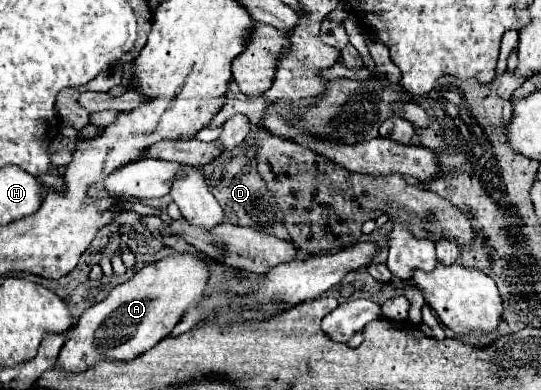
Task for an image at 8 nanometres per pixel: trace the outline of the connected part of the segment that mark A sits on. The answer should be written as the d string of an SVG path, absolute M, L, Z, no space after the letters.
M174 254L172 258L166 258L166 260L160 260L156 264L142 268L140 272L134 274L132 280L128 280L122 286L116 286L108 294L106 300L102 300L100 304L86 310L84 316L78 320L78 324L72 330L68 330L66 342L60 350L56 366L64 372L76 374L76 372L90 370L98 362L104 362L104 360L130 362L130 360L138 358L140 354L144 354L146 350L156 346L162 338L166 338L172 332L172 328L182 320L182 316L188 312L188 308L192 308L200 302L206 282L208 282L208 262L200 260L192 254Z

